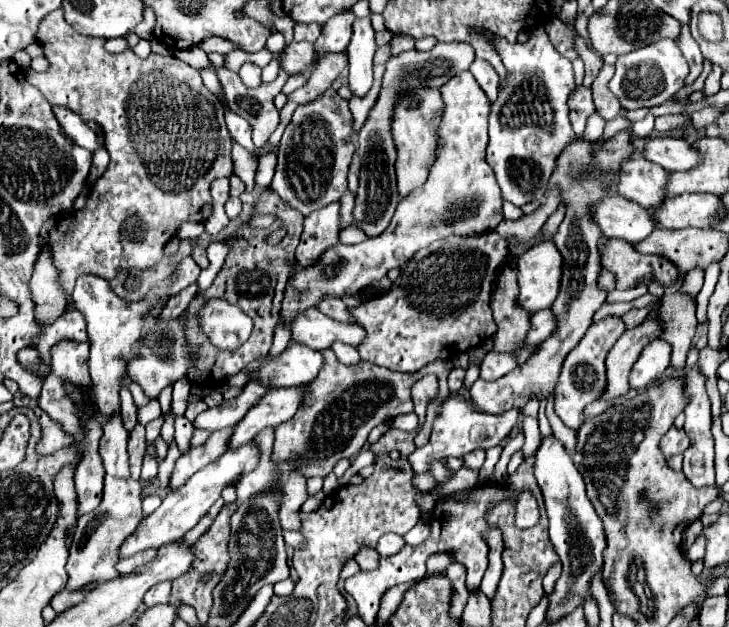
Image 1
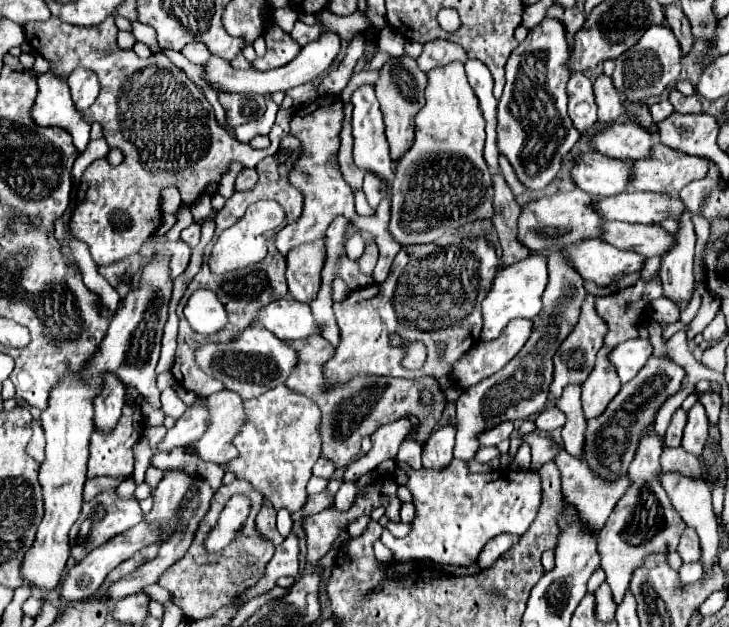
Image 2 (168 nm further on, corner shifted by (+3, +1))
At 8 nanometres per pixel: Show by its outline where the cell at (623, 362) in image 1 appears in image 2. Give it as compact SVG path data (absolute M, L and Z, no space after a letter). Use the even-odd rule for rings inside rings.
M606 345L598 351L596 367L590 379L582 385L582 409L586 419L598 417L622 387L618 373L608 359L610 351L612 347L606 347Z

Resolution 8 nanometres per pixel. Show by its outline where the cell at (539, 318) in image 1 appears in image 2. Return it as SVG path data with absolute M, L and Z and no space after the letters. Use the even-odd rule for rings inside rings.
M514 319L510 321L502 335L494 339L494 343L478 343L468 353L462 355L452 367L452 379L456 385L470 387L484 377L500 371L530 339L534 323L530 319Z

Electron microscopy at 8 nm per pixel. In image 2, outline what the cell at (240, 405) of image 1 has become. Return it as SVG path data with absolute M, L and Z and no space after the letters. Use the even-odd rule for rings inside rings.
M190 407L176 425L166 433L164 441L158 445L160 451L170 451L174 447L190 447L196 439L200 439L206 433L206 427L210 425L210 415L206 407Z

